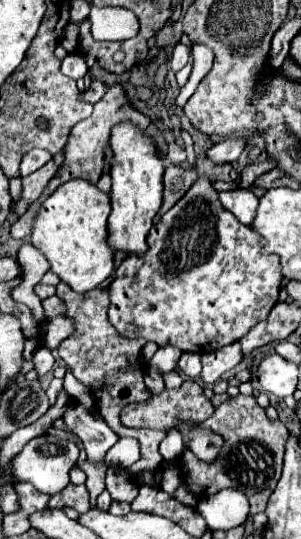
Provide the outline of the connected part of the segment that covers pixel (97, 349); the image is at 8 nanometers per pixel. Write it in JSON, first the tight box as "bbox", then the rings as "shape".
{"bbox":[57,283,163,481],"shape":[[[67,283],[57,285],[57,295],[65,301],[67,313],[75,321],[75,331],[71,337],[67,337],[59,347],[57,353],[59,357],[69,365],[73,371],[75,379],[83,383],[95,397],[95,407],[97,413],[103,415],[105,423],[117,433],[117,435],[129,435],[139,439],[141,443],[141,459],[127,467],[125,473],[137,481],[137,475],[141,471],[155,471],[161,467],[161,453],[159,453],[159,443],[163,439],[161,431],[153,429],[129,429],[120,421],[120,411],[129,402],[141,402],[145,400],[145,385],[143,385],[143,375],[145,375],[145,365],[141,363],[141,349],[145,345],[143,339],[123,339],[115,327],[107,321],[107,307],[109,307],[109,297],[105,289],[93,289],[85,293],[73,291]]]}

